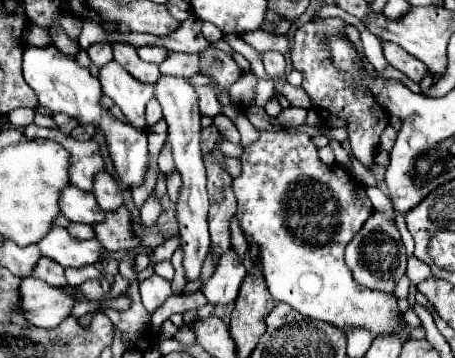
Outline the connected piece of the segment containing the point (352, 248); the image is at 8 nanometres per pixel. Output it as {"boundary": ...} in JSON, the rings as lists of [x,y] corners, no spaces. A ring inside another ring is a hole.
{"boundary":[[[380,211],[364,223],[360,233],[346,247],[346,265],[352,267],[354,277],[384,277],[384,291],[394,291],[396,281],[406,273],[406,249],[400,241],[400,233],[394,223],[390,223]]]}

